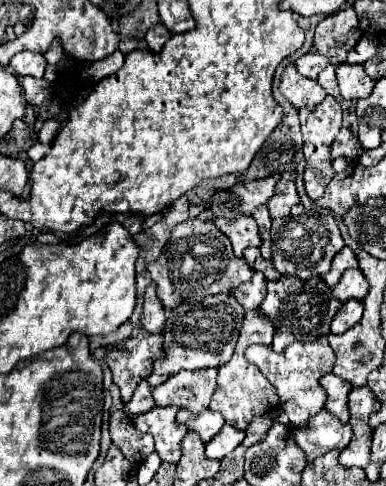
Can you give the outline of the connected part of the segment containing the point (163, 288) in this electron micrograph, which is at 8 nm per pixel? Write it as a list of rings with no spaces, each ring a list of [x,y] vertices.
[[[197,218],[181,222],[179,226],[173,228],[169,242],[161,250],[161,256],[153,264],[147,264],[147,270],[153,278],[153,282],[157,284],[159,300],[169,310],[175,310],[181,304],[193,304],[193,302],[201,300],[201,296],[207,296],[207,294],[233,292],[233,288],[237,288],[237,284],[241,284],[245,280],[251,280],[251,276],[253,276],[253,268],[249,268],[249,264],[243,258],[237,258],[233,254],[229,238],[225,234],[221,234],[219,228],[211,220],[203,222],[203,220],[197,220]]]

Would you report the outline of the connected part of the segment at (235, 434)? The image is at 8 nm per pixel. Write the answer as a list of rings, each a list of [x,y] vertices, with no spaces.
[[[225,424],[225,426],[221,428],[221,432],[215,434],[213,440],[207,442],[205,452],[207,452],[209,458],[221,460],[221,458],[227,456],[229,452],[233,452],[233,450],[243,442],[243,438],[245,438],[245,432],[243,432],[243,430],[231,426],[231,424]]]

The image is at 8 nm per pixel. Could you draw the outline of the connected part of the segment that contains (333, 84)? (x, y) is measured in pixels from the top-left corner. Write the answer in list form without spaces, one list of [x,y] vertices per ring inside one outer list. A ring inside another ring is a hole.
[[[329,66],[321,72],[321,76],[317,78],[317,82],[327,90],[327,94],[333,94],[333,88],[337,88],[337,80],[335,80],[335,66]]]

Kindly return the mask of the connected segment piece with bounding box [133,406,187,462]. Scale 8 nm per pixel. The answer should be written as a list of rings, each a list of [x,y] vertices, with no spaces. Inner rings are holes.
[[[153,408],[145,414],[133,418],[137,430],[147,432],[155,438],[155,452],[161,456],[163,462],[177,462],[181,458],[181,442],[187,434],[183,424],[177,424],[177,408]]]

